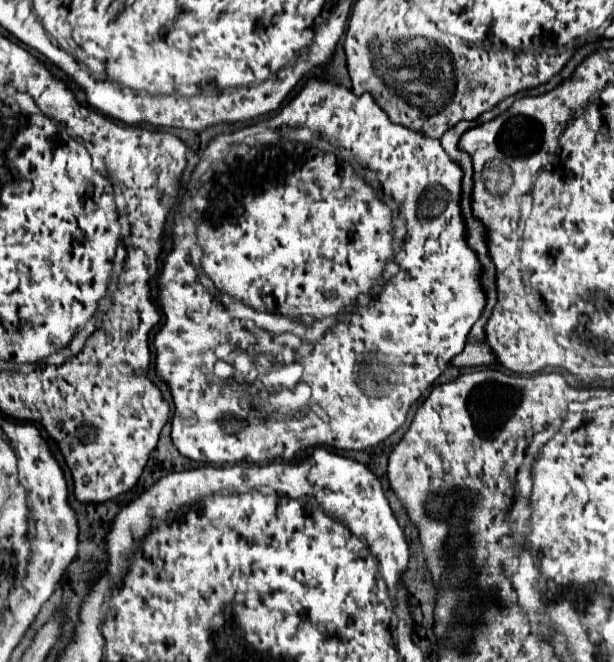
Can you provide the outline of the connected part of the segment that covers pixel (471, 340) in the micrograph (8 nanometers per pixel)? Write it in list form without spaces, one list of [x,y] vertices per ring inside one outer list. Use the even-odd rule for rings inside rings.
[[[492,285],[486,293],[486,305],[484,305],[484,311],[480,315],[480,319],[476,321],[476,325],[472,327],[472,331],[468,333],[468,343],[466,343],[466,349],[464,353],[460,353],[460,361],[452,359],[450,365],[454,367],[482,367],[482,365],[492,365],[494,363],[494,357],[490,355],[490,349],[488,345],[484,343],[484,325],[492,313],[496,305],[496,287]]]

